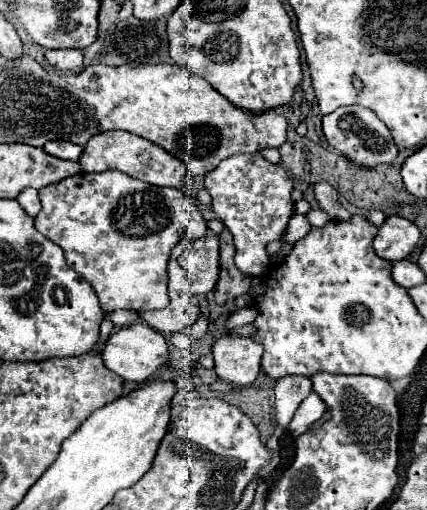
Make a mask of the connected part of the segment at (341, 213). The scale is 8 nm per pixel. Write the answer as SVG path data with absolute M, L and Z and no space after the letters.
M316 183L314 187L314 195L316 201L320 203L320 207L330 215L330 219L334 221L348 221L350 213L338 203L338 189L332 187L330 183Z

